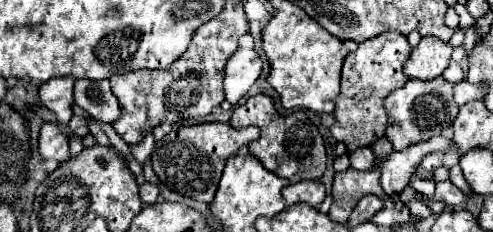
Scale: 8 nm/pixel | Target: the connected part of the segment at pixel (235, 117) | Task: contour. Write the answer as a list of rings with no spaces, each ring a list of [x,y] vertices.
[[[254,95],[250,97],[244,105],[236,107],[230,119],[230,125],[234,129],[258,125],[260,129],[260,139],[256,139],[250,145],[250,153],[272,173],[278,177],[288,179],[290,183],[298,183],[304,179],[320,179],[324,169],[326,169],[326,151],[324,151],[324,141],[318,129],[310,123],[310,119],[302,113],[296,111],[288,117],[282,117],[276,109],[274,103],[268,95]]]

